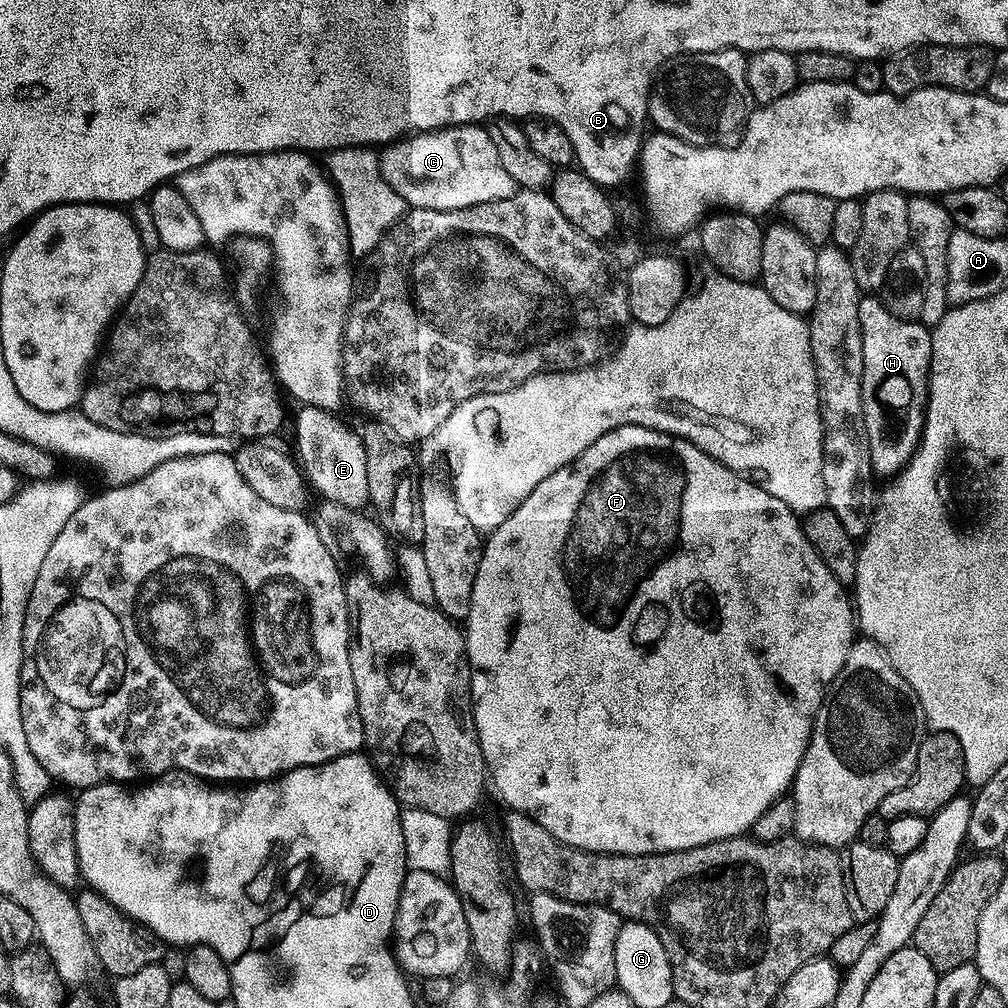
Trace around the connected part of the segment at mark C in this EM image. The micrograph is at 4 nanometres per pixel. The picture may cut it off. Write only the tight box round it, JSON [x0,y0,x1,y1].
[380,124,517,210]

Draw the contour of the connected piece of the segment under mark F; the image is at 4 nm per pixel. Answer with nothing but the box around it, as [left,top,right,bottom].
[466,424,858,856]

